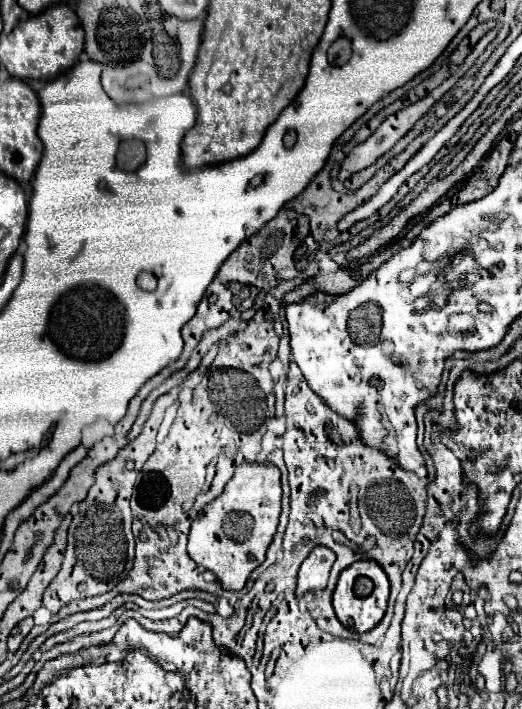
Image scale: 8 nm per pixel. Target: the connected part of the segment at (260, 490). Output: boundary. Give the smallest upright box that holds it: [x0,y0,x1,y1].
[189,464,281,590]

